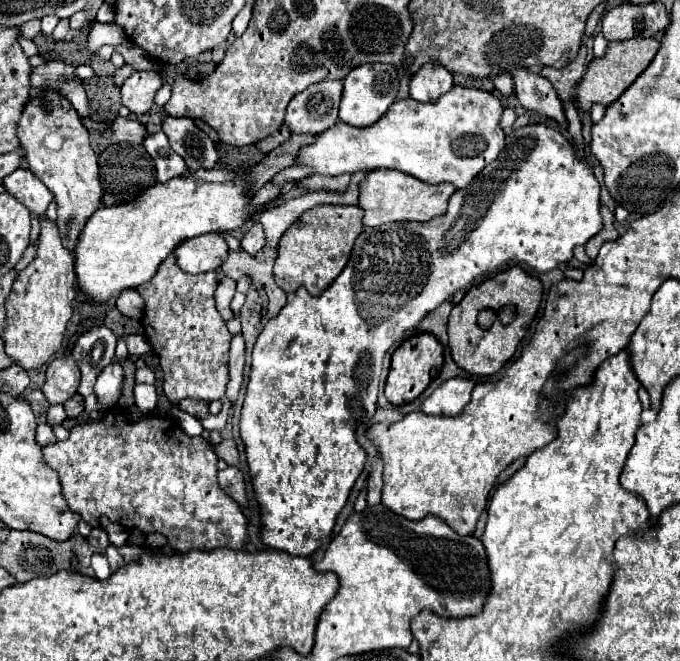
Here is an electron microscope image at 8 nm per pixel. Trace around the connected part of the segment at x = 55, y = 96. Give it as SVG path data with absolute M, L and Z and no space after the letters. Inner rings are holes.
M38 88L22 110L22 118L18 122L18 138L30 170L54 194L62 238L66 240L66 248L74 250L80 226L86 224L86 220L100 208L102 198L96 152L90 146L88 130L82 124L78 112L60 92ZM70 220L72 226L68 226Z

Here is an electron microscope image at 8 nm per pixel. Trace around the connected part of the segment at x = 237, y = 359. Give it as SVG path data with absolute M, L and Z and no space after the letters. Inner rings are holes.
M242 336L232 338L228 368L230 368L230 380L226 388L226 398L230 400L230 404L236 404L238 392L242 386L242 372L244 372L244 338Z

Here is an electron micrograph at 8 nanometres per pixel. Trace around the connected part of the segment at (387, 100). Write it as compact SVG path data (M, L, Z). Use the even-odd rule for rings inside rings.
M362 64L358 68L352 68L344 78L340 120L356 128L366 128L376 124L386 114L390 104L396 100L398 84L400 84L400 74L394 64Z

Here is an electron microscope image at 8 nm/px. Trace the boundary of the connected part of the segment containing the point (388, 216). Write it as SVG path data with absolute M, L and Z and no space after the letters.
M398 170L366 172L366 178L360 182L360 196L358 196L358 206L364 210L362 224L366 228L374 228L374 226L382 226L386 222L400 222L400 220L426 222L426 220L446 212L448 198L454 190L456 188L450 182L426 184L426 182L414 180L414 176L406 176L404 172L398 172Z

